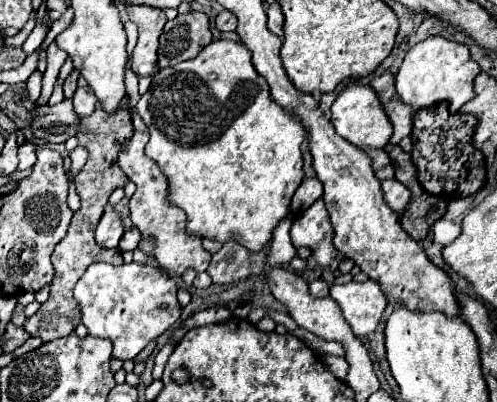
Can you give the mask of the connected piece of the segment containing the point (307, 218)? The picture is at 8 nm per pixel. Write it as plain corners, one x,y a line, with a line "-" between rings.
321,198
293,220
291,242
293,246
311,248
319,266
327,266
333,260
337,254
333,246
333,226

